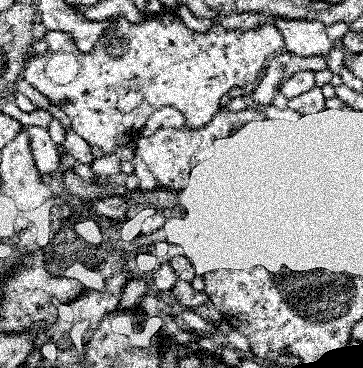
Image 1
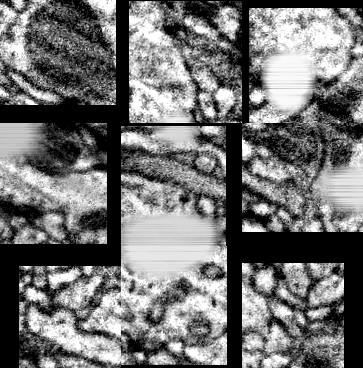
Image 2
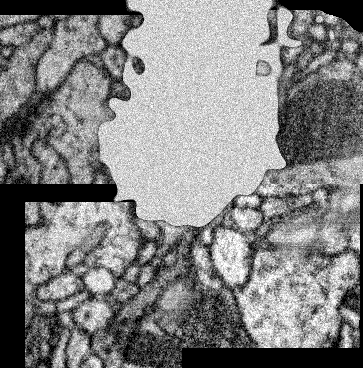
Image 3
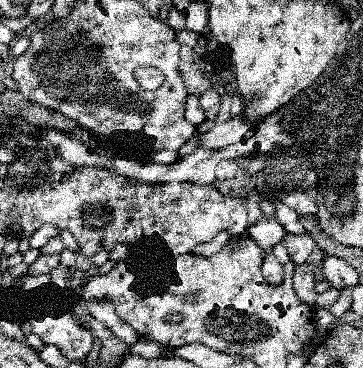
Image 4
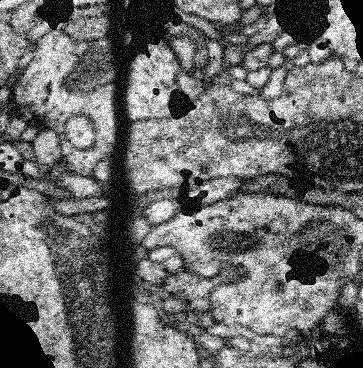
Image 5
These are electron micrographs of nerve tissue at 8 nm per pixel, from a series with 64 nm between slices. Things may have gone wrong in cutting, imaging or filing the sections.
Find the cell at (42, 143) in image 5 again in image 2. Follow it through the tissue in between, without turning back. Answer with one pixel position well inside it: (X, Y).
(282, 312)

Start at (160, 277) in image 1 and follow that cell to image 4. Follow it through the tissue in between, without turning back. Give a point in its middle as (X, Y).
(211, 100)

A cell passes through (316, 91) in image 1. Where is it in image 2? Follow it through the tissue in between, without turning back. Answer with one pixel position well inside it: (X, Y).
(26, 237)

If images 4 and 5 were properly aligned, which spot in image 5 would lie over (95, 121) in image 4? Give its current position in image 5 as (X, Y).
(274, 211)

